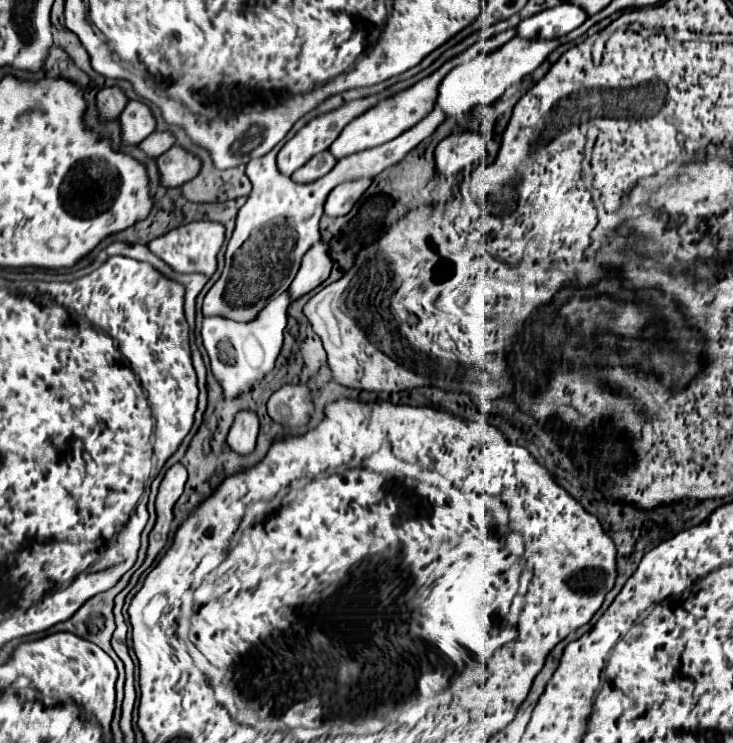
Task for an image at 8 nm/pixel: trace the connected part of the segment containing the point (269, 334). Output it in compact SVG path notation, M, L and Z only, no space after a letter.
M282 293L274 301L268 303L266 309L250 323L234 323L222 317L204 317L202 321L202 343L210 357L210 371L222 387L224 399L236 399L260 383L264 375L274 369L274 361L282 347L282 335L286 327L286 311L288 311L288 295Z

